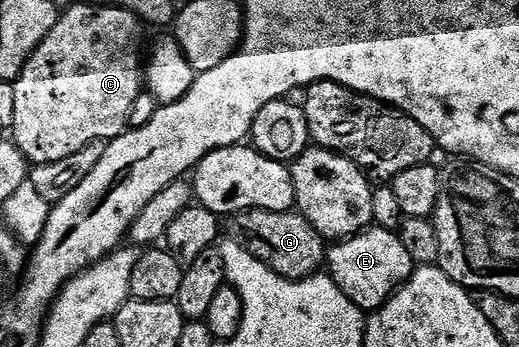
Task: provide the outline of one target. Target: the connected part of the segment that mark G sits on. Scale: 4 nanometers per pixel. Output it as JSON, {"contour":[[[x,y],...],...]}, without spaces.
{"contour":[[[249,210],[228,217],[225,228],[232,239],[249,243],[250,250],[258,260],[265,262],[275,274],[291,281],[303,281],[318,273],[326,261],[324,239],[296,211],[269,213],[264,210]]]}

